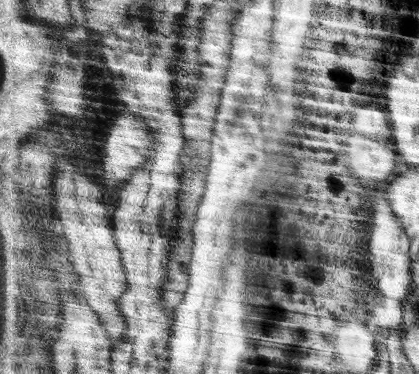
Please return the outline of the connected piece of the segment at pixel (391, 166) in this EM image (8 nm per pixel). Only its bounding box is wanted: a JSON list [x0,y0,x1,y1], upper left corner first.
[340,130,397,180]

